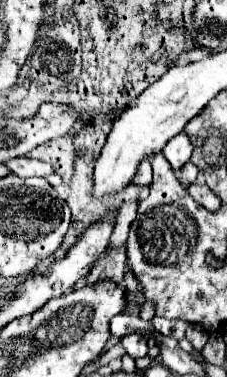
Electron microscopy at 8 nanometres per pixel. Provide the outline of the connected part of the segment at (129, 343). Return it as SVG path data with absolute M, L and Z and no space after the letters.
M136 333L126 335L126 337L124 337L120 343L124 345L126 353L128 353L130 357L134 357L134 359L144 357L144 355L148 353L148 343L146 343L146 339L144 339L142 335L136 335Z

